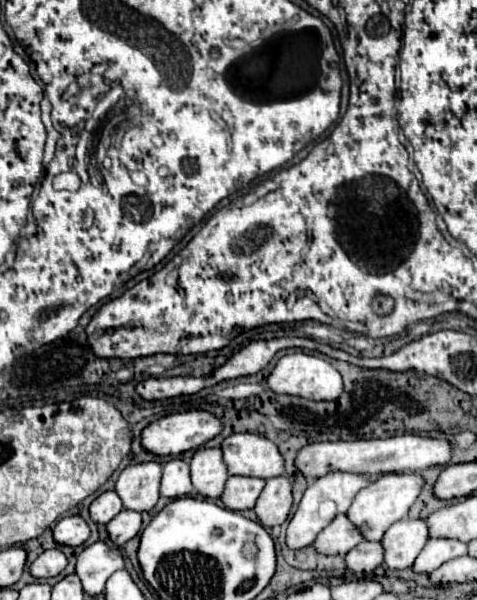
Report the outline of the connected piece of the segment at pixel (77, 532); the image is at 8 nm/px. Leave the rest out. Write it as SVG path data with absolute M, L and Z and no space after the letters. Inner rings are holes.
M71 515L71 517L63 517L55 529L53 529L53 539L57 541L57 545L81 545L87 541L89 537L89 527L87 523L79 517L79 515Z

